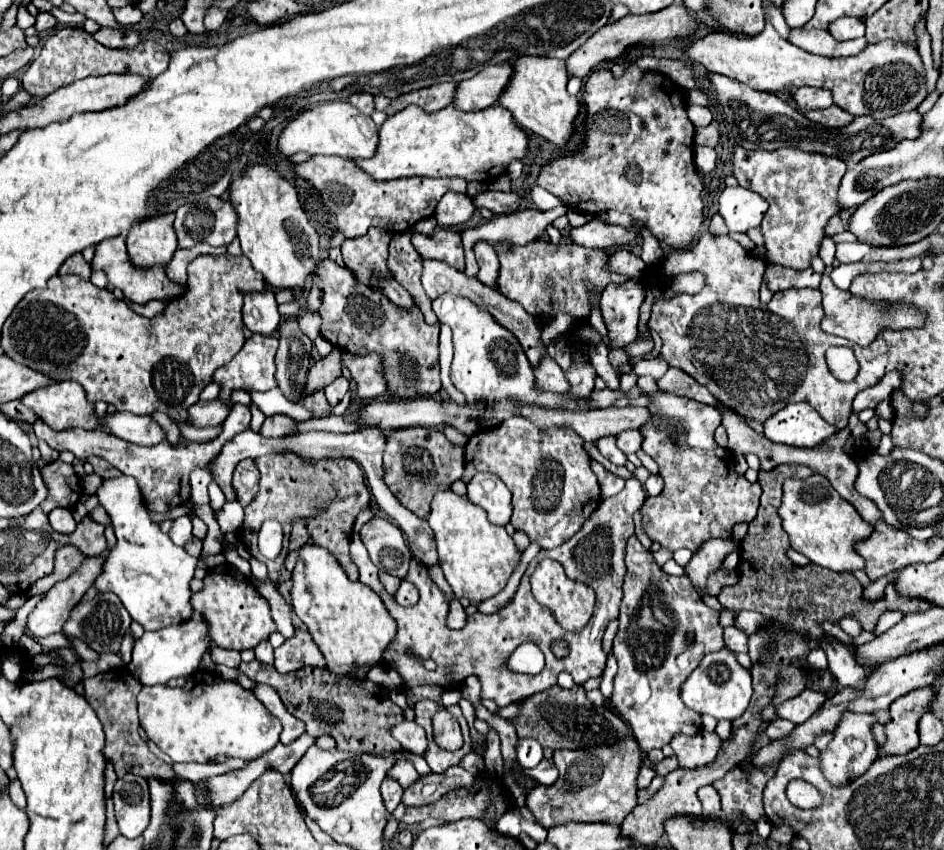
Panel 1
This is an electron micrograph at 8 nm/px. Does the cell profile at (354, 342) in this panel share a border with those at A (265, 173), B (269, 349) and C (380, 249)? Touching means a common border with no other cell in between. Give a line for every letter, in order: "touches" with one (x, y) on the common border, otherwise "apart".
A: touches (317, 265)
B: apart
C: touches (359, 279)

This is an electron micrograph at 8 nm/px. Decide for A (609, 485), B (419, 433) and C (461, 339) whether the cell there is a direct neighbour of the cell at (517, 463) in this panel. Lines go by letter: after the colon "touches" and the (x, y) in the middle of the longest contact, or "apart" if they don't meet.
A: touches (596, 478)
B: touches (464, 461)
C: touches (507, 418)

